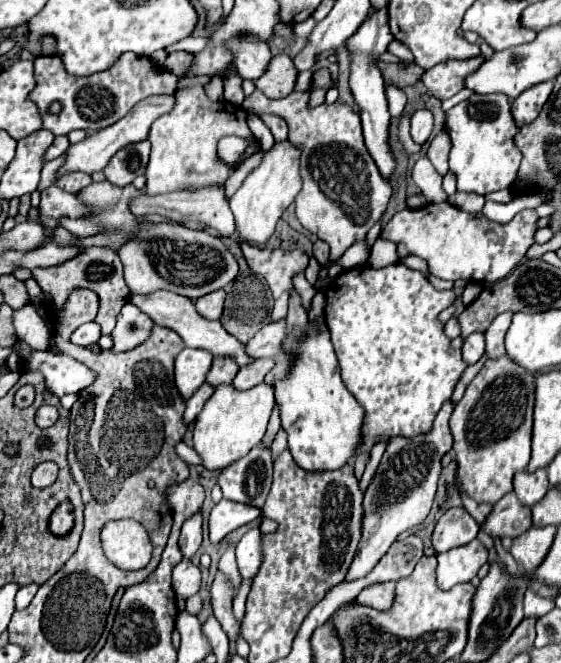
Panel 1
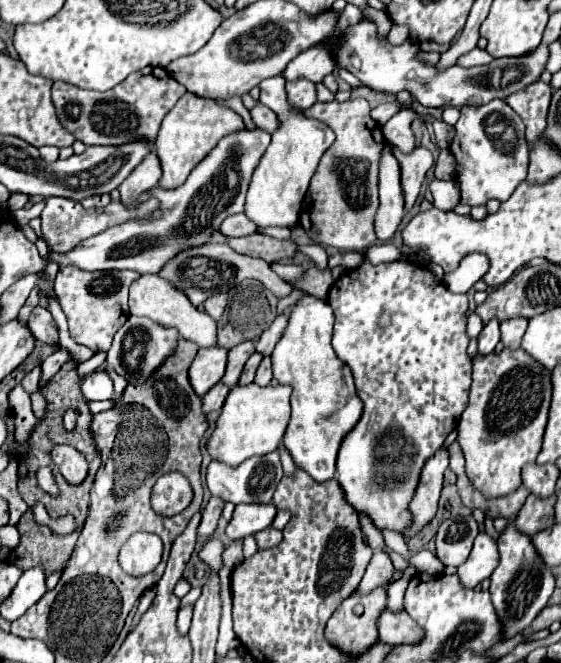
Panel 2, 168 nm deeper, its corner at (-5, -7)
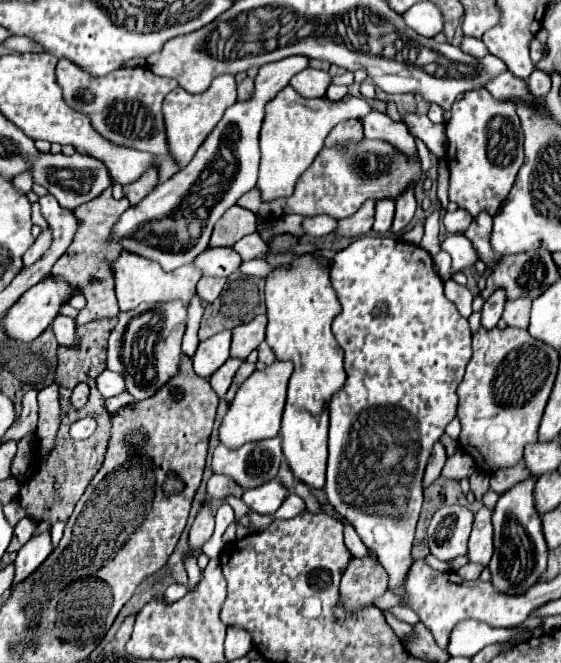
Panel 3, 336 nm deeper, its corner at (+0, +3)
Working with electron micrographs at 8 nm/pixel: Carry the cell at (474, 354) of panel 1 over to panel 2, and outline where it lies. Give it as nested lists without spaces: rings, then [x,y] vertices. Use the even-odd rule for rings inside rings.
[[[490,320],[484,328],[482,328],[482,332],[480,332],[480,336],[478,336],[478,354],[490,354],[494,348],[496,348],[496,344],[498,344],[498,340],[500,340],[500,332],[498,332],[498,320]]]

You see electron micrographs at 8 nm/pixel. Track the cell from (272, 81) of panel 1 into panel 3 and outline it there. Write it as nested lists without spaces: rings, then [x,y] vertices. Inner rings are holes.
[[[305,68],[303,72],[295,74],[295,78],[291,80],[291,86],[305,98],[325,96],[329,84],[331,84],[331,76],[323,70],[313,70],[313,68]]]

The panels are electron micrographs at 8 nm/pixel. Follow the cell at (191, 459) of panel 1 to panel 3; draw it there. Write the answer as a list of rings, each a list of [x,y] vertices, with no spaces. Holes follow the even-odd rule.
[[[281,436],[247,442],[239,448],[219,444],[213,452],[213,472],[231,476],[243,488],[255,488],[277,476],[281,460]]]

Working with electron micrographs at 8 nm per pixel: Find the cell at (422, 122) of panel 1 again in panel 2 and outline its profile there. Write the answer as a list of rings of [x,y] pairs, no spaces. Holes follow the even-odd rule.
[[[418,146],[408,156],[402,154],[396,148],[396,158],[398,158],[400,168],[402,168],[402,188],[404,188],[406,210],[410,210],[412,204],[414,204],[414,200],[420,194],[420,186],[422,186],[422,180],[424,180],[426,172],[434,166],[434,156],[432,156],[432,152],[428,148]]]

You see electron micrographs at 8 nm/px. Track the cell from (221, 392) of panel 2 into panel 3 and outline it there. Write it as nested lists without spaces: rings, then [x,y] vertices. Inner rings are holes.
[[[229,358],[229,360],[227,360],[211,378],[209,378],[209,382],[211,382],[211,386],[213,386],[213,390],[217,392],[219,398],[223,398],[225,392],[229,390],[231,382],[233,382],[233,376],[235,376],[235,372],[239,370],[241,364],[243,364],[243,360]]]

